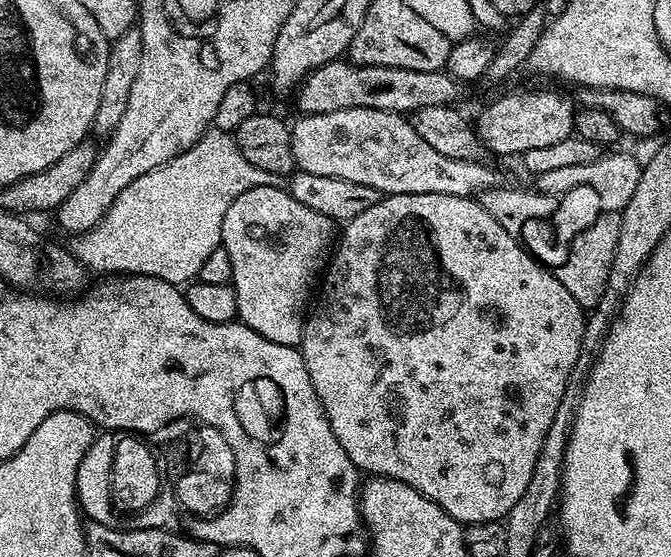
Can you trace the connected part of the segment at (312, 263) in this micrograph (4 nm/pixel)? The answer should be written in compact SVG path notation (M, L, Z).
M254 186L246 190L246 194L238 194L238 198L234 198L230 210L226 210L226 218L222 218L220 242L226 254L230 254L231 285L236 289L238 313L242 314L242 322L246 327L262 334L262 338L270 342L291 348L299 345L300 339L304 337L306 309L314 285L325 271L337 232L337 225L329 216L318 214L318 210L310 210L310 206L302 206L298 198L280 186Z

